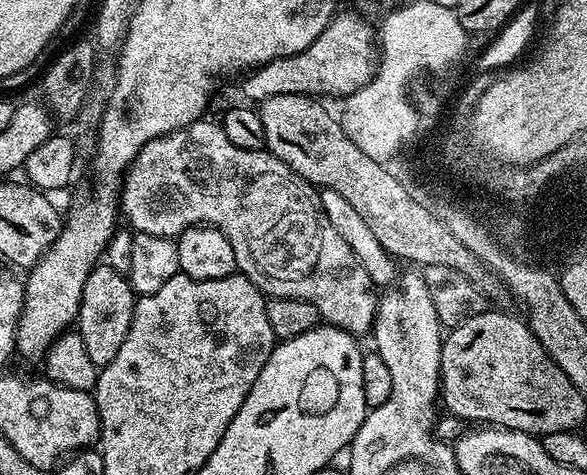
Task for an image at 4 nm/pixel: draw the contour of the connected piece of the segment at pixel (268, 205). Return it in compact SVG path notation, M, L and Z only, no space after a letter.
M209 118L196 120L185 128L169 132L165 136L147 142L139 150L133 163L129 165L129 171L124 173L119 189L119 208L124 219L125 216L129 219L128 227L134 233L142 232L143 234L176 238L194 226L217 228L225 235L227 242L231 242L231 250L235 250L237 272L247 277L266 297L278 296L279 298L295 298L303 302L311 302L311 306L315 306L315 310L319 310L321 320L326 325L341 328L345 332L362 334L361 332L368 333L372 329L373 319L377 316L378 289L371 282L367 270L363 270L359 258L355 258L355 254L351 254L351 246L347 246L347 242L343 242L343 234L339 234L339 230L335 230L335 226L331 226L331 218L327 218L327 214L323 210L318 189L308 184L299 174L295 174L295 170L291 170L272 152L259 148L243 150L239 146L235 146L231 142L231 138L227 138L227 134L221 129L220 124L214 124Z

